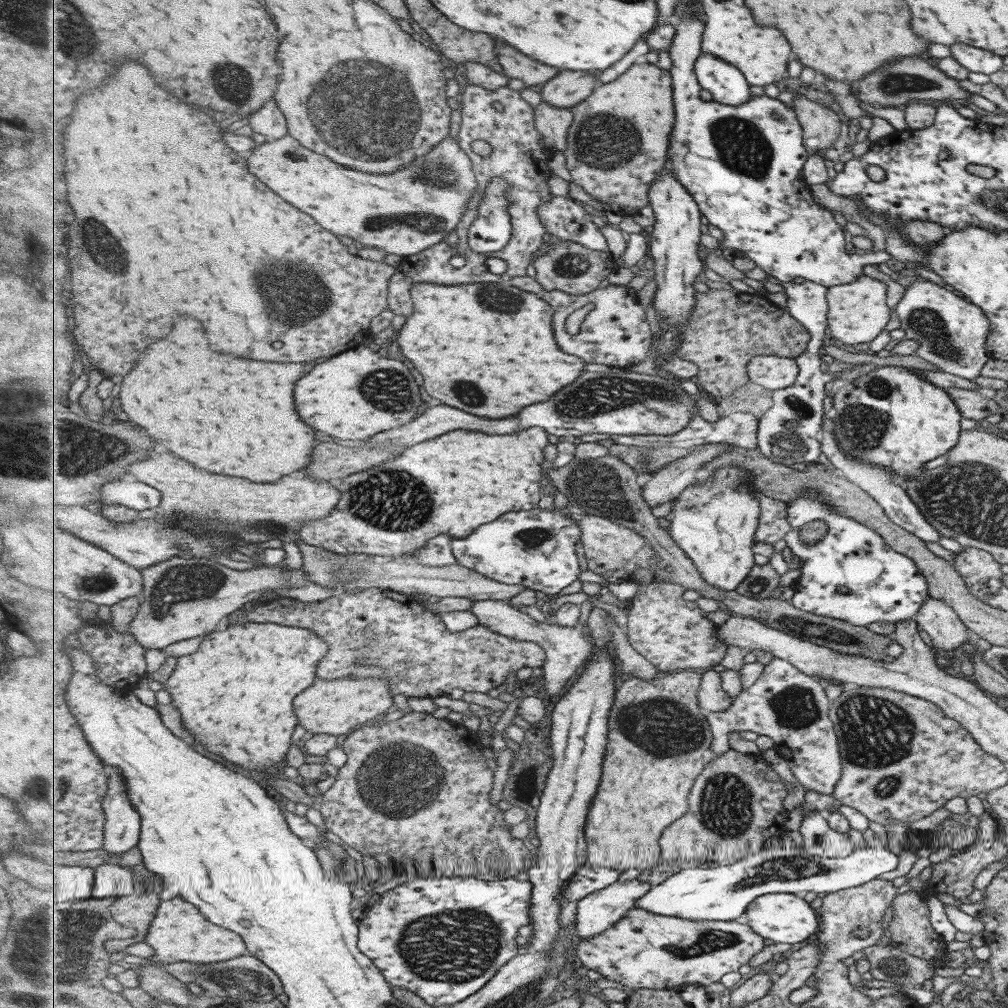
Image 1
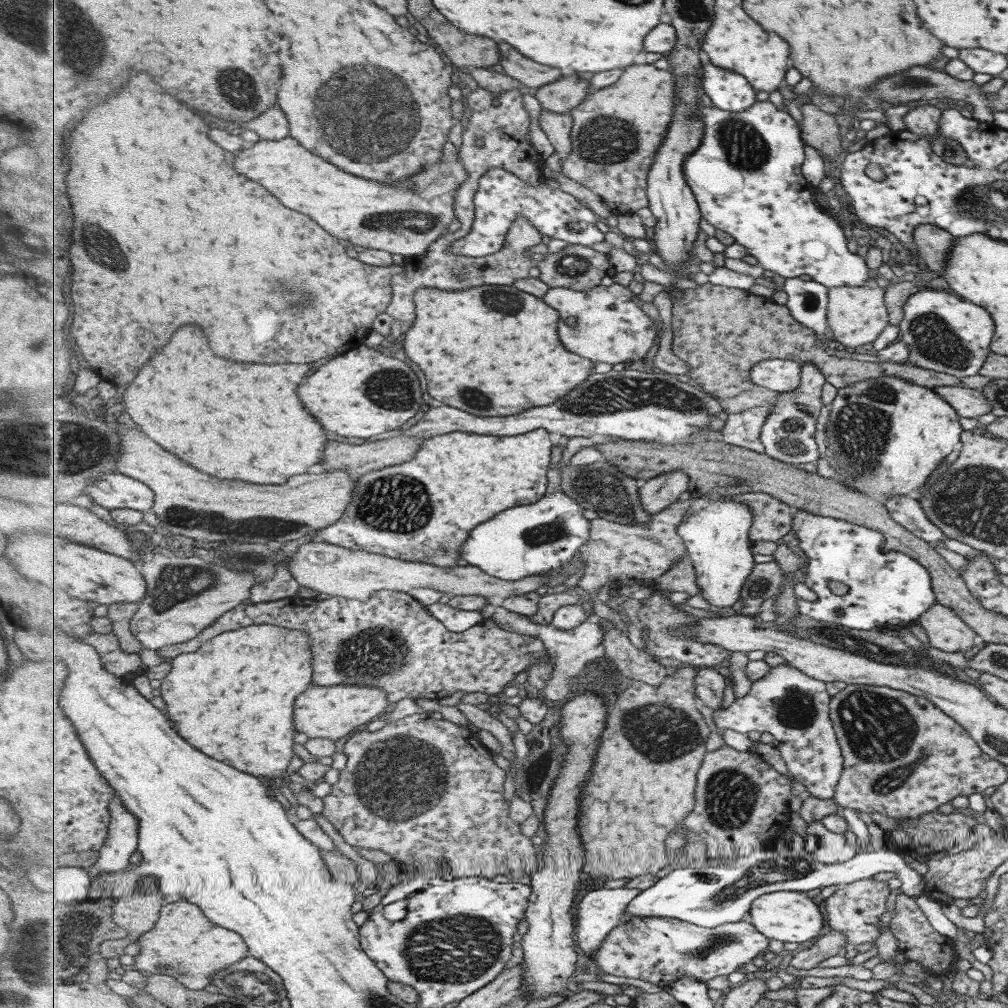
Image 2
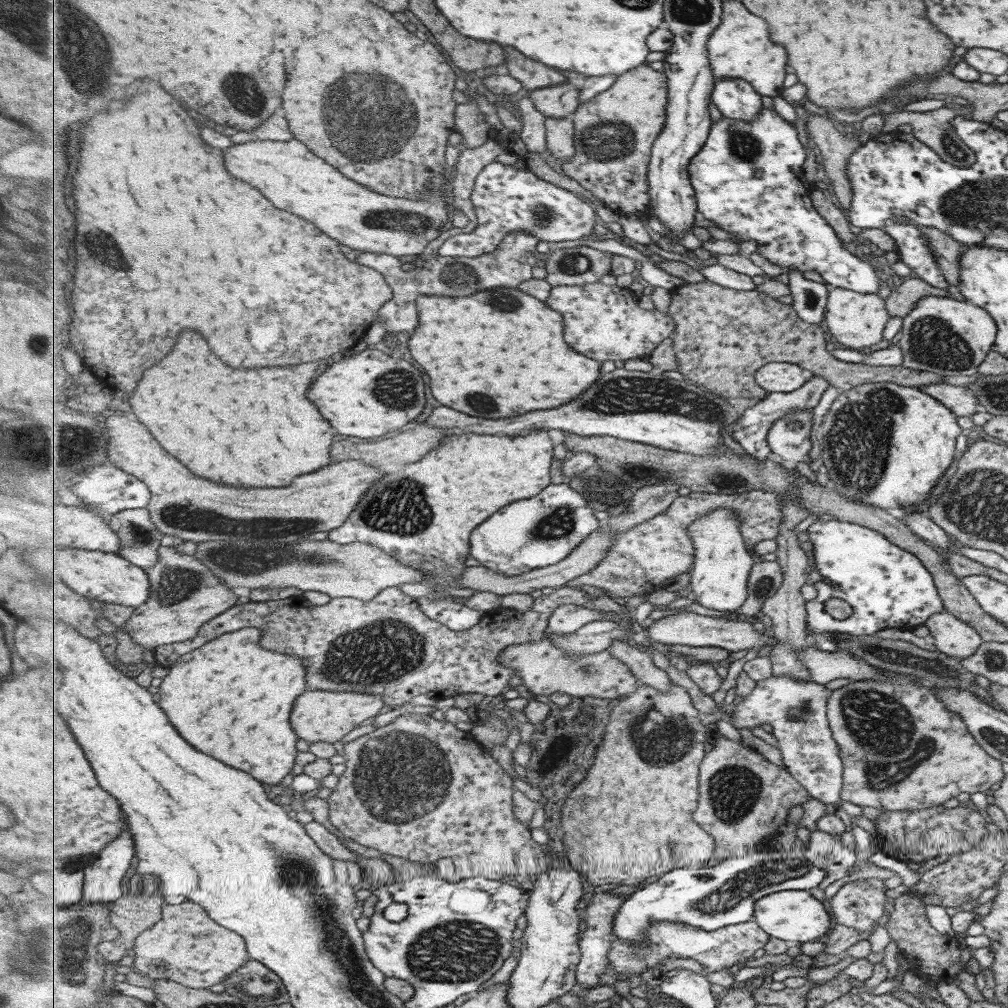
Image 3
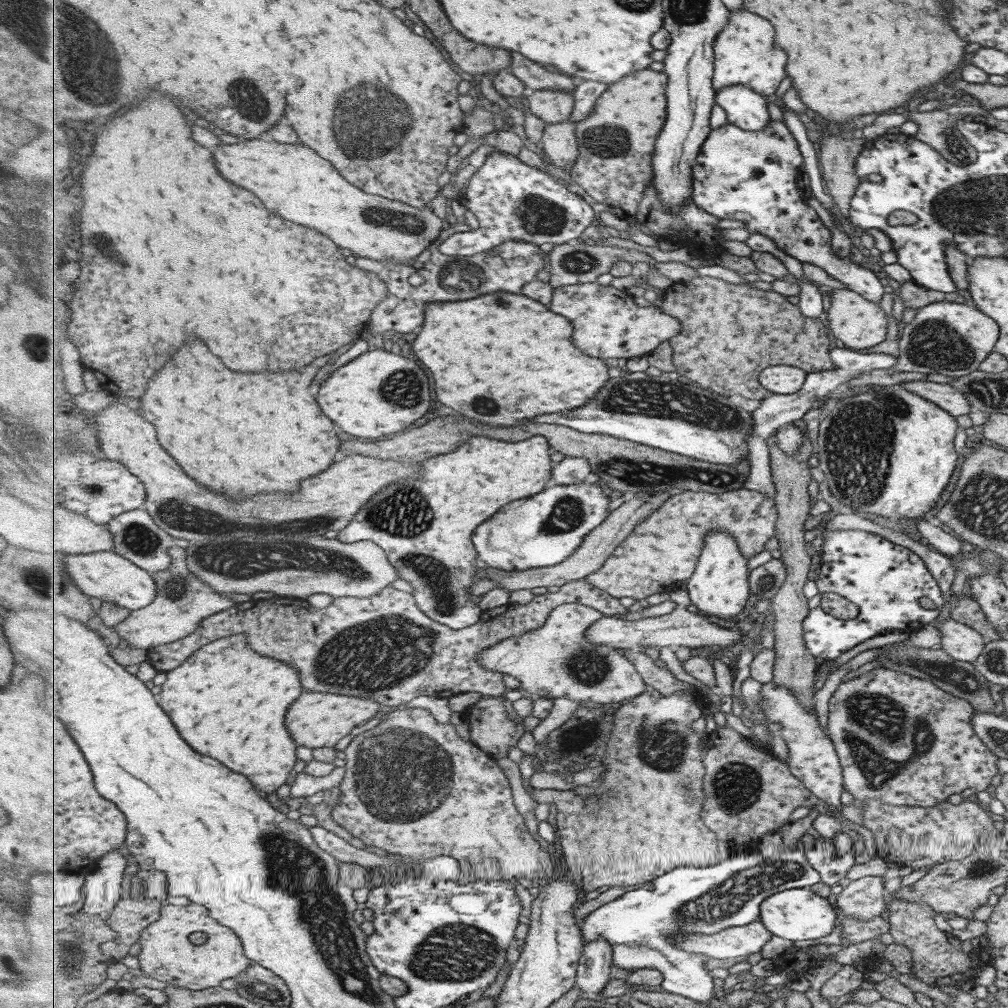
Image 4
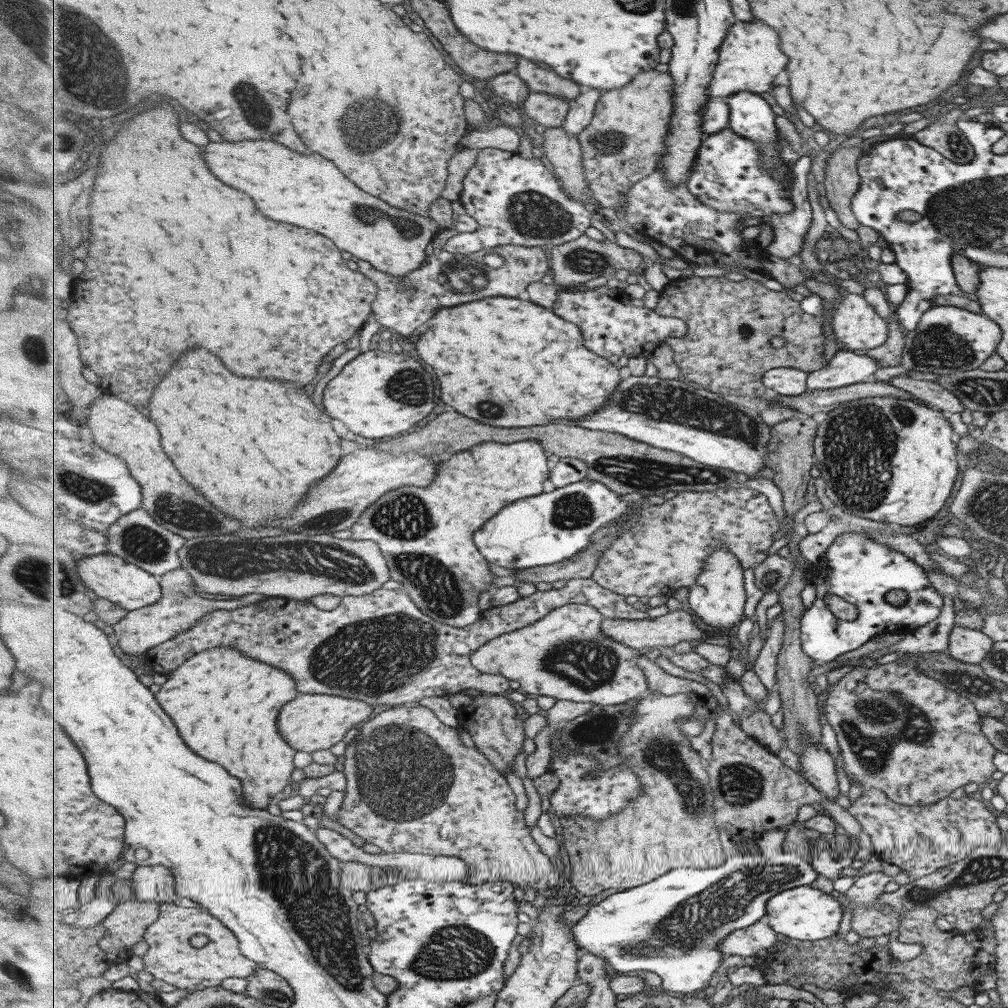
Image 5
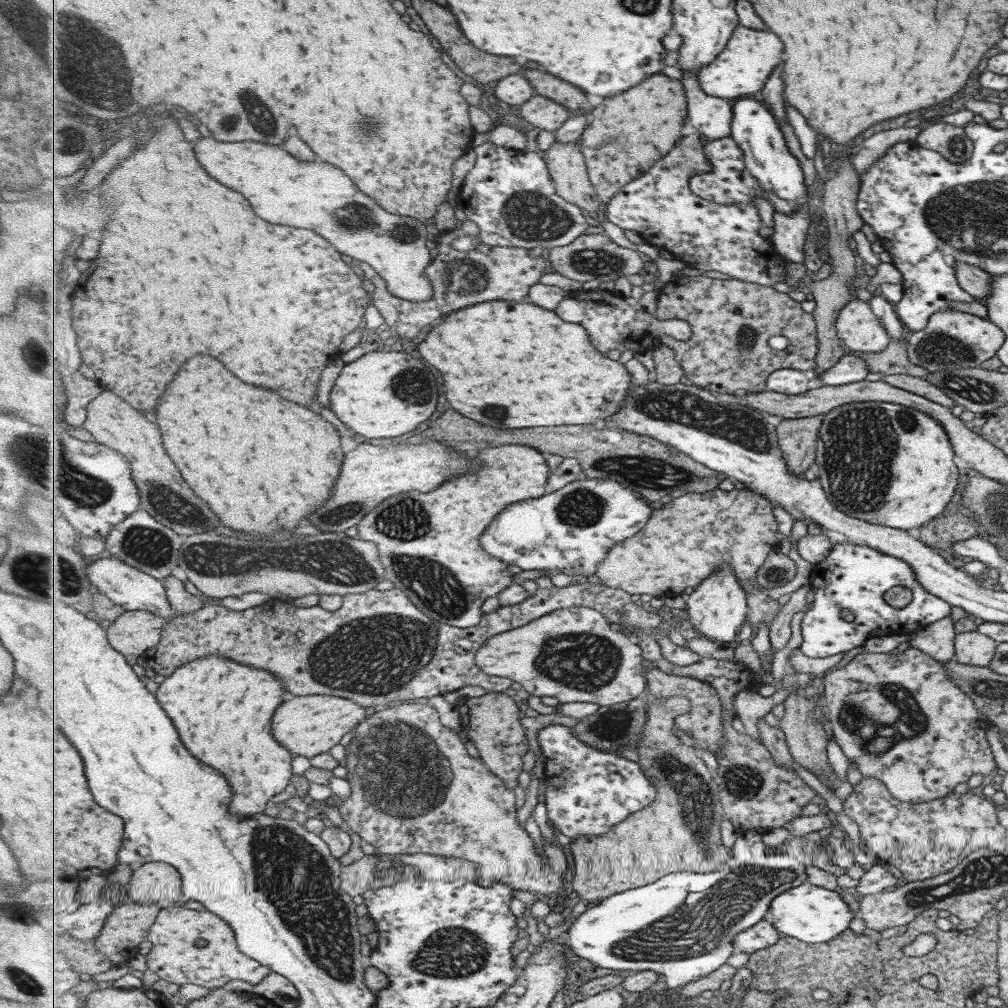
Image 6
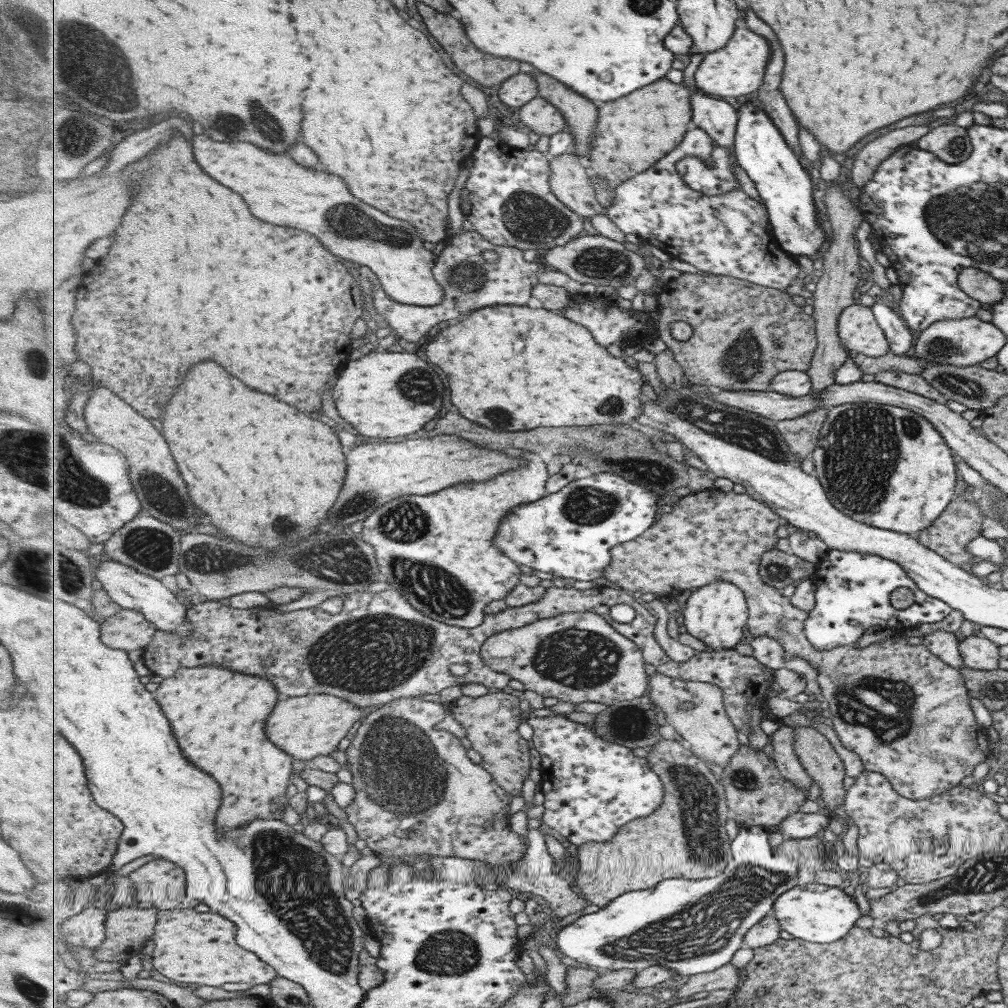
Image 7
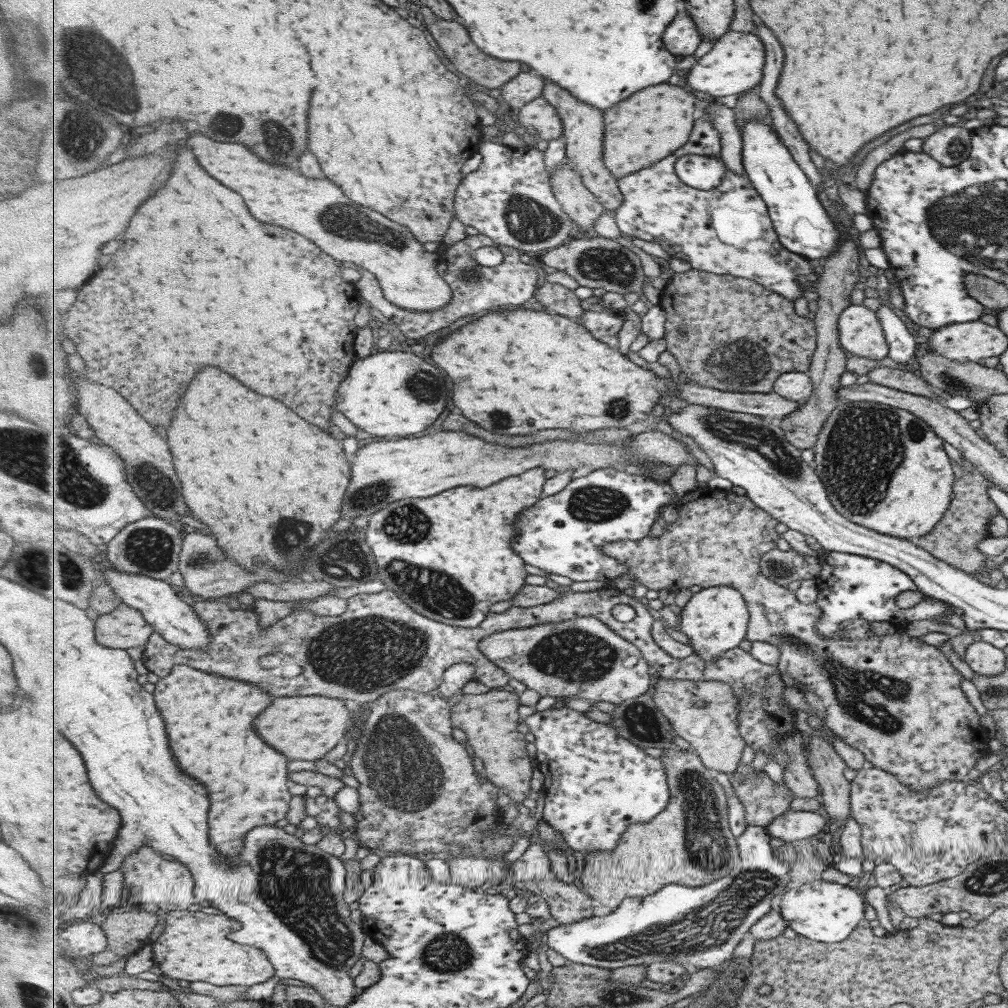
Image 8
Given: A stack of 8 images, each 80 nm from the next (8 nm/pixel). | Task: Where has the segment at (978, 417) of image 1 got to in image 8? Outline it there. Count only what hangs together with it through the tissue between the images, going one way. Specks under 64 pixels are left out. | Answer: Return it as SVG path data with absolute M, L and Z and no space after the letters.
M879 366L867 372L866 375L872 383L891 387L904 393L927 397L934 401L936 400L932 388L917 375L914 369L901 370Z

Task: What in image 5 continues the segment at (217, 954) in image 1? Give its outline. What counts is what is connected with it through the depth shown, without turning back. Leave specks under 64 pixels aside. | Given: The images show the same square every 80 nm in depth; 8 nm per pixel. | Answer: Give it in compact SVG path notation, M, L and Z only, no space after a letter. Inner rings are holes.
M174 903L161 904L160 917L148 926L144 940L148 943L147 952L141 957L144 969L176 988L189 991L202 991L219 986L225 978L244 978L254 975L259 968L254 960L249 960L242 953L240 940L226 924L215 918L208 908L181 907ZM204 934L209 942L195 948L191 936Z

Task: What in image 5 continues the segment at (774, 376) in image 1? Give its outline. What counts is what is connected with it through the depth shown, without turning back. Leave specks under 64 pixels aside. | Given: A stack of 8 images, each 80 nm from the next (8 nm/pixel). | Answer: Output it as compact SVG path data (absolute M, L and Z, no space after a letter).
M774 368L766 372L763 382L783 396L799 396L808 390L808 372L798 368Z

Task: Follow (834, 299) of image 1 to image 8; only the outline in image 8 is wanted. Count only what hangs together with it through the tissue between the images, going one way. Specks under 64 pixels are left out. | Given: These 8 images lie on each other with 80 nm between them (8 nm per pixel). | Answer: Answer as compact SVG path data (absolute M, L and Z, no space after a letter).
M847 305L837 319L839 346L846 355L879 360L888 354L876 312L863 305Z

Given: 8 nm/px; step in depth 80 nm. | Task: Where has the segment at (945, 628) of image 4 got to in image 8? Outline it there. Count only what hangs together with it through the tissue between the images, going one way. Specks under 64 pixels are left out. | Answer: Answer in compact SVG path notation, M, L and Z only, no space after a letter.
M975 637L975 640L965 648L964 661L974 672L983 676L999 674L1005 670L1004 652L991 644Z

